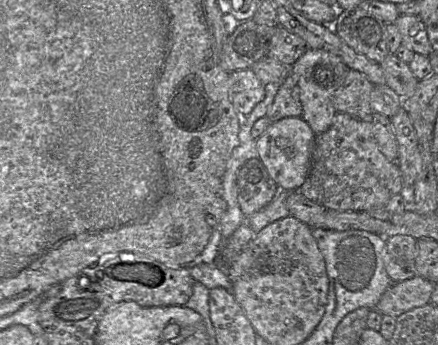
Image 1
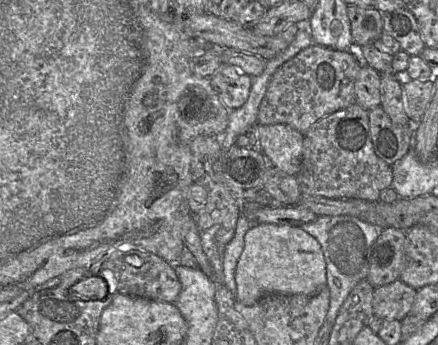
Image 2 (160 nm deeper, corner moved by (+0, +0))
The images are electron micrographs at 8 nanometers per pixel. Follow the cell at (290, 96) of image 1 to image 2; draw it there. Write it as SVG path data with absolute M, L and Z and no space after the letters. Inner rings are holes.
M313 44L273 74L258 110L258 124L286 124L305 134L319 119L356 103L354 85L362 67L356 50L339 51Z

